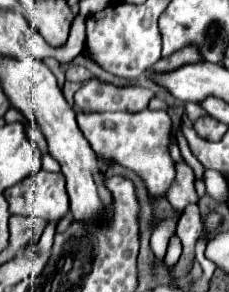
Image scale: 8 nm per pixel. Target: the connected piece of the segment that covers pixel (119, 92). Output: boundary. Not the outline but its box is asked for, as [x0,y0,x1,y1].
[76,79,154,113]

